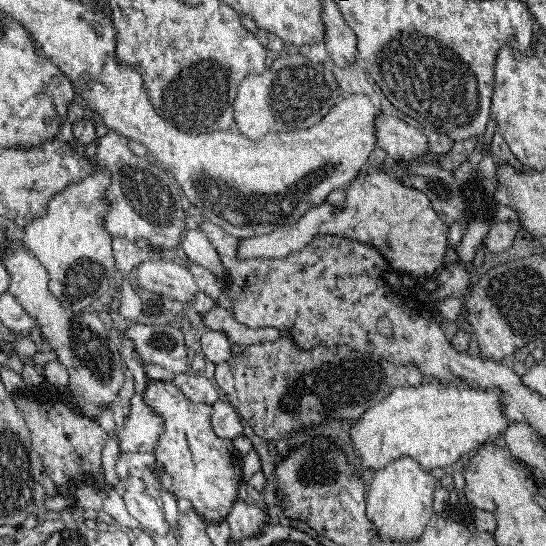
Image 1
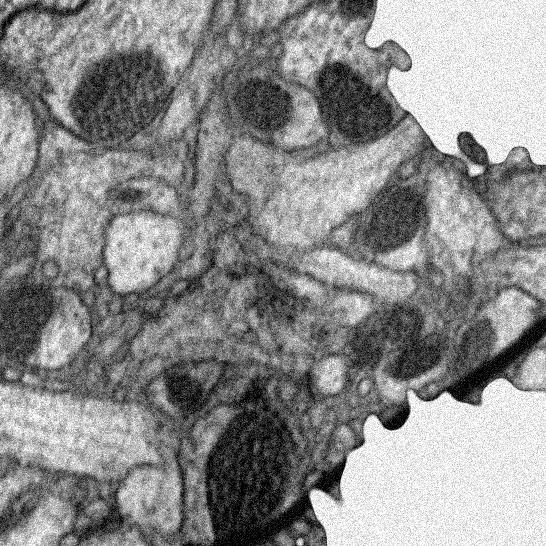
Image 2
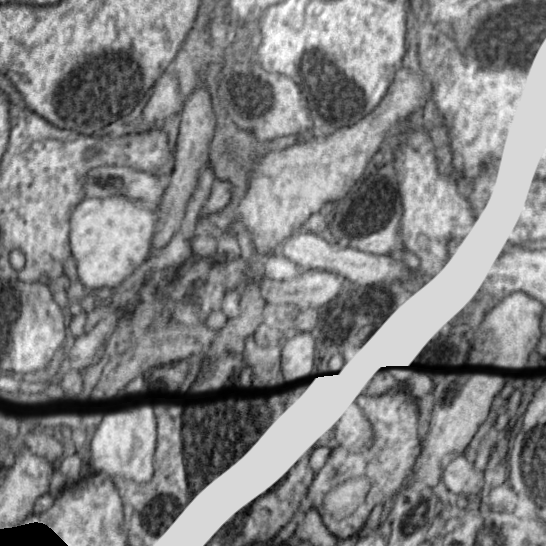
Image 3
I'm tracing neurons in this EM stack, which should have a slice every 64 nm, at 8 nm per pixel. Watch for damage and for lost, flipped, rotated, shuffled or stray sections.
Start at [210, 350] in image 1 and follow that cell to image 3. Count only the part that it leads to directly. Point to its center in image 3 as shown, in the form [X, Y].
[296, 355]

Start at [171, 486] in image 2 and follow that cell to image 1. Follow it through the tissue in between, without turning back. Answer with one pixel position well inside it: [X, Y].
[400, 501]

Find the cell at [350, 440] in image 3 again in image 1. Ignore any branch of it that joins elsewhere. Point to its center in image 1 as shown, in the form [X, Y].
[227, 424]

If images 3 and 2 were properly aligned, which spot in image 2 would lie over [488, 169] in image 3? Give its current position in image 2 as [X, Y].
[512, 183]

